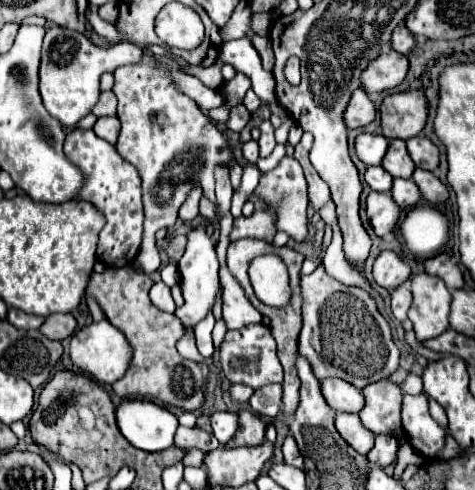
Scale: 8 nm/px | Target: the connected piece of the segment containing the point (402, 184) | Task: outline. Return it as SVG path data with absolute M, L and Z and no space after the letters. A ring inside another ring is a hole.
M394 179L390 195L402 209L414 207L420 201L420 191L412 179Z

